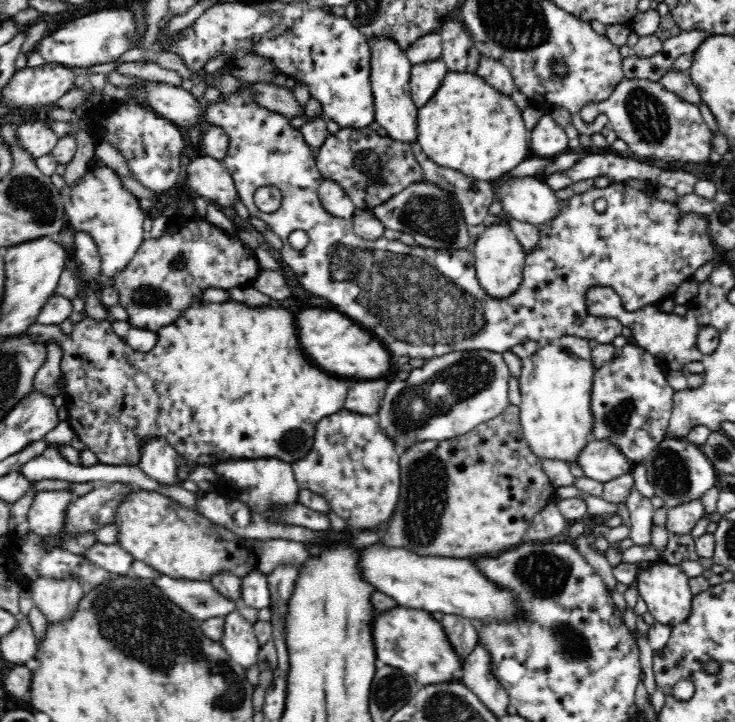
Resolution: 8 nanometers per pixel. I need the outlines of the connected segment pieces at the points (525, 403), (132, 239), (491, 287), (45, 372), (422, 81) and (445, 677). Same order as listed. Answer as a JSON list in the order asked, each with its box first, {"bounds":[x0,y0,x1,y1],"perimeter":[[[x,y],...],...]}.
[{"bounds":[518,342,595,463],"perimeter":[[[558,342],[542,343],[532,356],[523,359],[518,379],[521,392],[519,419],[528,446],[540,459],[577,463],[579,452],[591,440],[594,422],[591,392],[595,369]]]},{"bounds":[61,165,149,278],"perimeter":[[[93,165],[74,188],[62,188],[61,199],[66,220],[76,232],[91,234],[100,253],[100,274],[105,278],[116,278],[147,237],[143,220],[149,214],[140,207],[139,199],[123,187],[124,183],[118,179],[118,173],[114,169]]]},{"bounds":[471,223,525,299],"perimeter":[[[492,223],[471,244],[476,278],[484,292],[496,299],[507,299],[520,286],[525,267],[524,247],[508,224]]]},{"bounds":[33,342,62,398],"perimeter":[[[46,342],[46,362],[40,366],[33,380],[33,390],[44,392],[46,396],[58,398],[60,396],[60,387],[58,387],[58,378],[61,376],[60,361],[62,360],[62,349],[55,342]]]},{"bounds":[410,58,449,108],"perimeter":[[[442,58],[413,66],[410,89],[414,105],[420,108],[426,105],[432,96],[435,96],[442,85],[446,72],[449,72],[449,69]]]},{"bounds":[372,606,463,687],"perimeter":[[[398,606],[398,608],[376,614],[376,622],[373,624],[372,632],[378,663],[388,664],[390,667],[406,672],[406,674],[416,679],[420,687],[460,681],[463,661],[451,647],[444,632],[443,624],[435,620],[432,614],[418,609]]]}]

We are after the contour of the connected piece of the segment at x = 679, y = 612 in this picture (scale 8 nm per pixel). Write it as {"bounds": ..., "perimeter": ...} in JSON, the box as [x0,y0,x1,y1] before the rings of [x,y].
{"bounds":[636,561,694,627],"perimeter":[[[661,561],[643,565],[638,572],[636,589],[640,598],[648,605],[648,611],[652,613],[656,622],[675,627],[688,620],[694,596],[690,591],[689,578],[681,570],[680,565],[670,565]]]}

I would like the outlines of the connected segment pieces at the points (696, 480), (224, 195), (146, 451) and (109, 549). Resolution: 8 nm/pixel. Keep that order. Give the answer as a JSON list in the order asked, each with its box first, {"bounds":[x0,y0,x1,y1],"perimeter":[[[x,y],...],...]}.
[{"bounds":[641,437,716,508],"perimeter":[[[669,437],[641,462],[647,470],[647,479],[653,485],[655,495],[665,502],[665,508],[702,498],[712,486],[716,486],[716,472],[711,461],[700,447],[691,443],[687,438]]]},{"bounds":[185,154,240,208],"perimeter":[[[193,154],[186,170],[185,183],[188,184],[188,188],[196,192],[196,194],[208,198],[216,206],[233,208],[236,202],[240,202],[240,196],[236,191],[234,179],[231,173],[228,172],[223,161],[212,158],[206,154],[202,156]]]},{"bounds":[138,437,179,485],"perimeter":[[[152,437],[143,442],[138,468],[161,485],[176,485],[179,456],[164,437]]]},{"bounds":[83,544,134,575],"perimeter":[[[92,544],[83,554],[84,559],[116,575],[126,575],[134,562],[134,556],[120,549],[116,544]]]}]

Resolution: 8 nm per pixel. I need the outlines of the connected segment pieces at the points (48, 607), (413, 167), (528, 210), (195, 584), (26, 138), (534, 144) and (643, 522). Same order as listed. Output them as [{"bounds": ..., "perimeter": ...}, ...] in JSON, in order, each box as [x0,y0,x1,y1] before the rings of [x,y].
[{"bounds":[31,578,85,623],"perimeter":[[[40,578],[31,582],[34,605],[46,616],[50,623],[68,620],[76,612],[85,594],[83,584],[78,580],[57,580]]]},{"bounds":[316,128,424,211],"perimeter":[[[340,128],[336,134],[330,134],[316,154],[319,171],[348,194],[357,211],[372,209],[384,204],[412,186],[424,181],[423,172],[410,143],[394,140],[381,131],[364,128]]]},{"bounds":[493,176,560,226],"perimeter":[[[537,176],[508,177],[493,180],[496,199],[510,218],[536,226],[552,220],[560,210],[555,191]]]},{"bounds":[153,575,237,620],"perimeter":[[[162,575],[154,579],[153,584],[160,588],[174,604],[190,612],[190,616],[196,620],[226,617],[237,611],[237,604],[221,596],[209,581],[174,579]]]},{"bounds":[17,119,59,159],"perimeter":[[[38,119],[36,122],[28,122],[17,127],[20,145],[35,159],[51,153],[59,139],[48,124],[48,121]]]},{"bounds":[529,111,569,158],"perimeter":[[[546,111],[532,128],[529,146],[538,157],[556,158],[569,150],[568,140],[562,126],[557,124]]]},{"bounds":[625,486,656,546],"perimeter":[[[634,486],[628,493],[625,503],[630,513],[629,538],[636,545],[650,546],[652,544],[652,515],[656,509],[651,499],[643,496]]]}]

